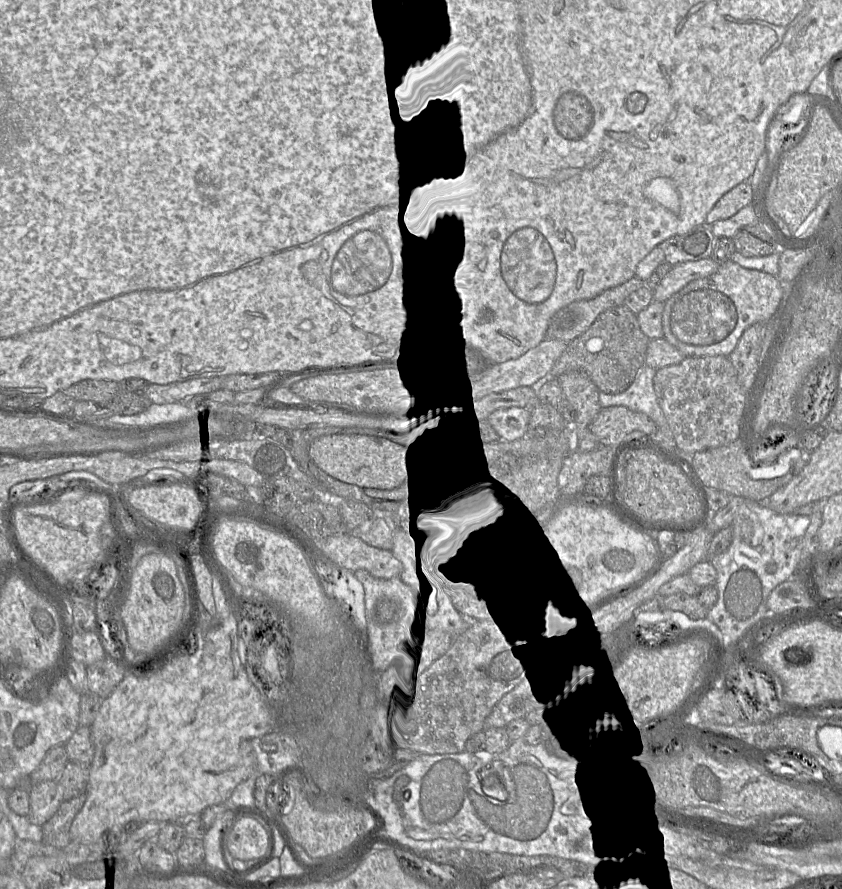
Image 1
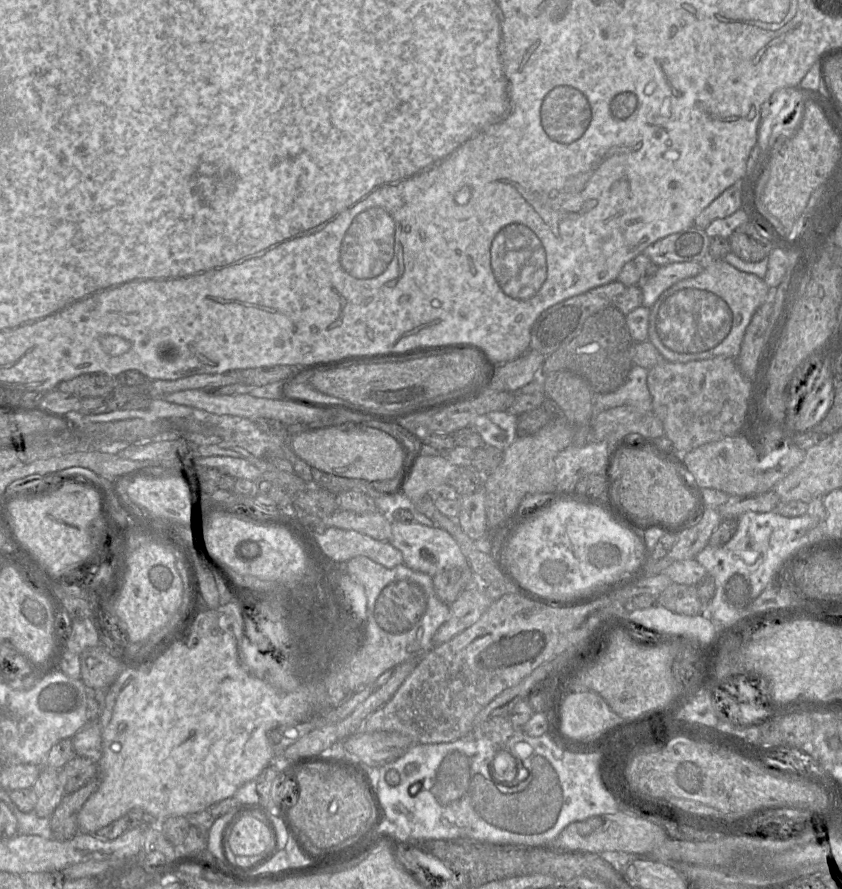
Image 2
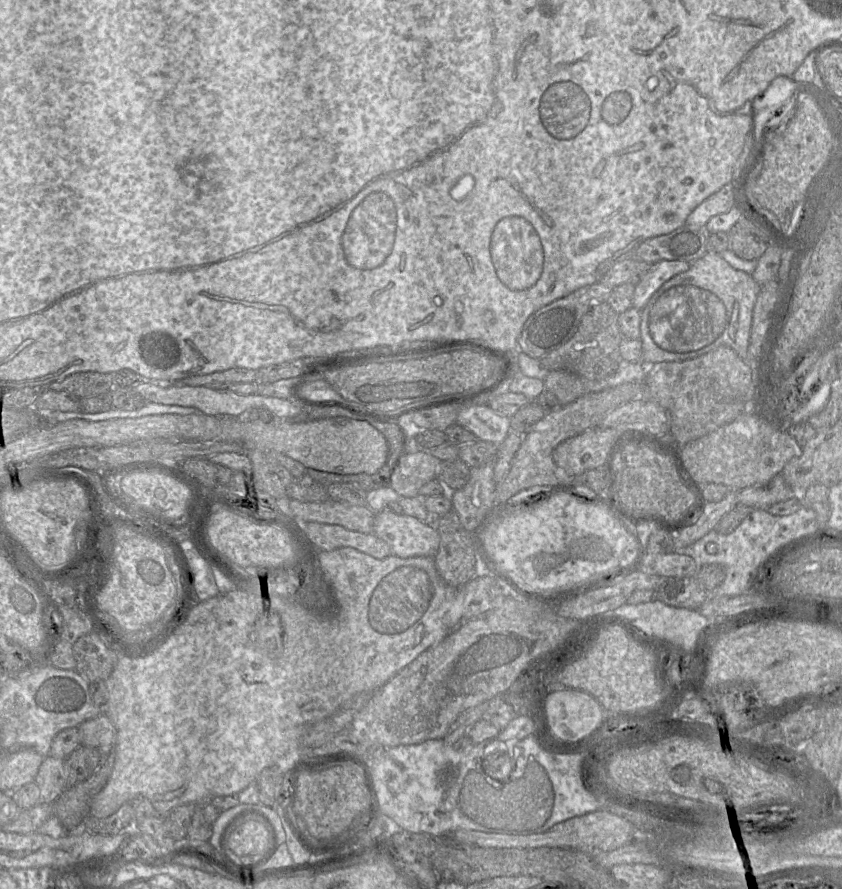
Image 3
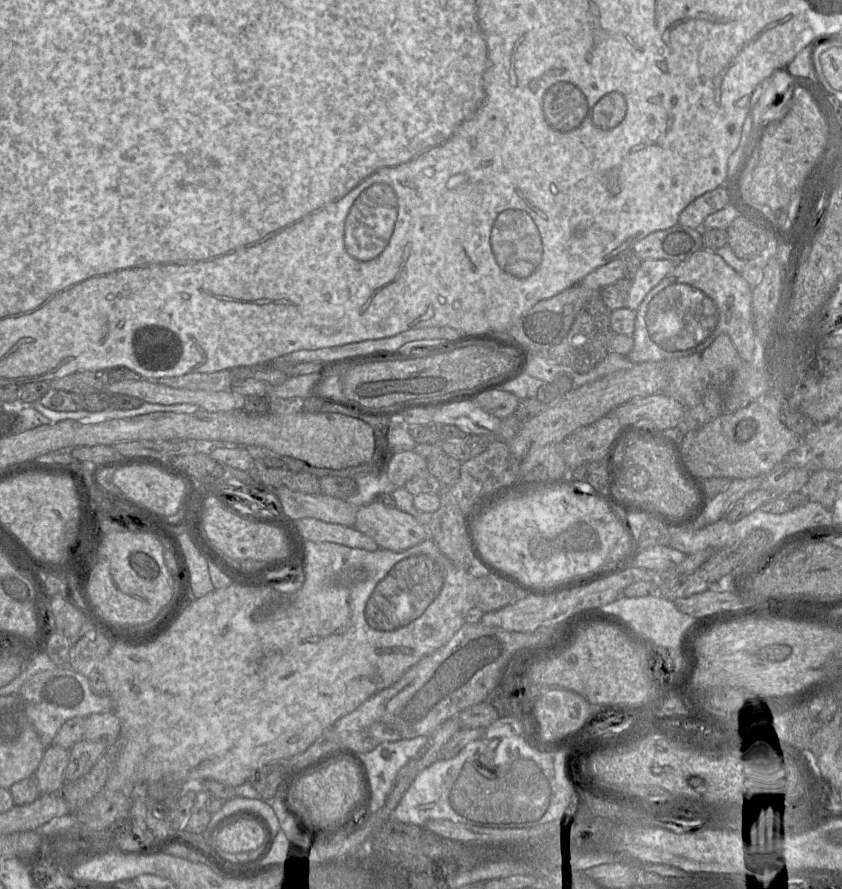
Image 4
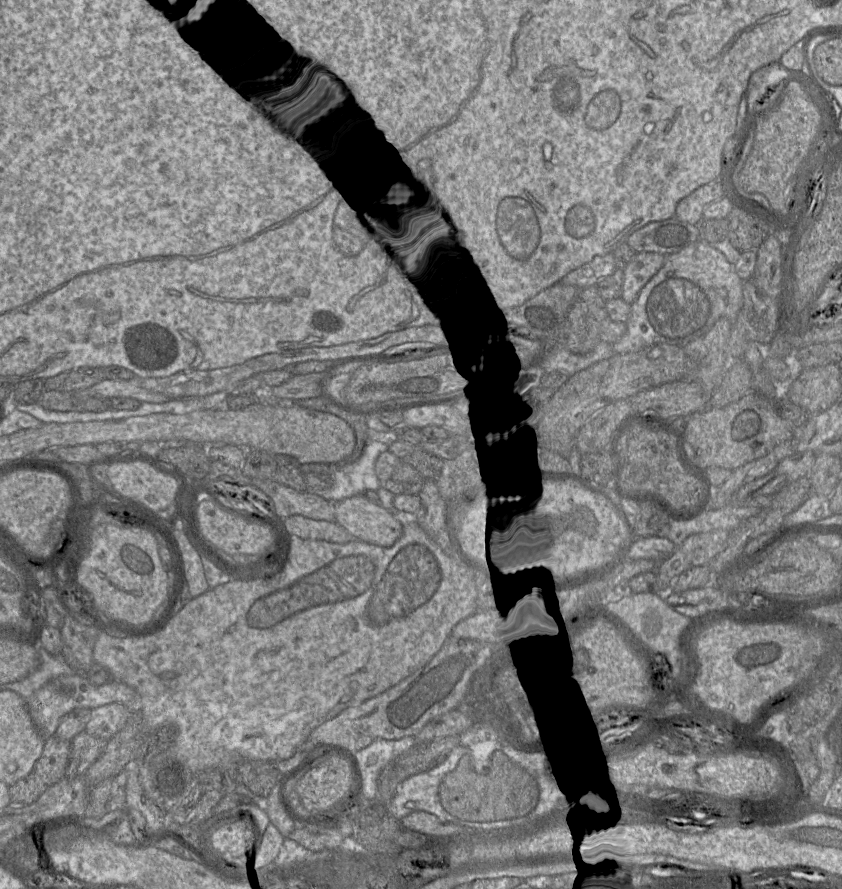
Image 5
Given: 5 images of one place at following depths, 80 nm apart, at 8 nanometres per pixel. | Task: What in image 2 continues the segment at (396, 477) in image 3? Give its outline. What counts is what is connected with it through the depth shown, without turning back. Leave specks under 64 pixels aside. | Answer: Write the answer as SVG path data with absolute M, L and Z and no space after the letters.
M418 455L412 467L410 467L410 473L403 479L407 480L403 490L405 496L410 500L421 499L438 485L448 483L448 479L456 467L461 466L455 466L443 456Z

